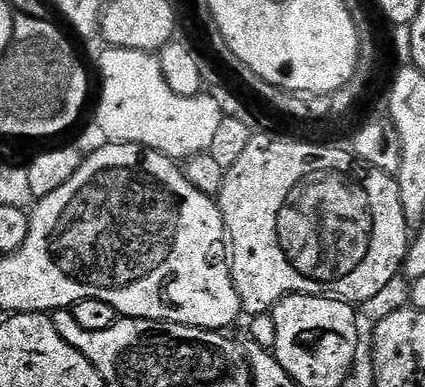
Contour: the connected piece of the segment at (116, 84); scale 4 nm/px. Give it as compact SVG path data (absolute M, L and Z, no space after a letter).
M112 46L104 47L103 50L99 56L103 88L97 106L97 126L108 141L141 144L178 162L209 150L224 116L217 101L209 92L200 92L192 97L175 94L163 78L161 61L154 53Z

